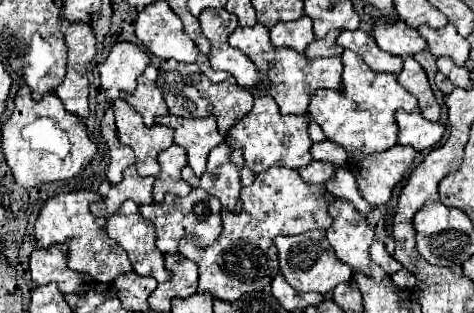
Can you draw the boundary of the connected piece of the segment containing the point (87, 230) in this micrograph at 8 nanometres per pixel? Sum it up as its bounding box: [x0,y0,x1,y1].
[34,191,132,283]

